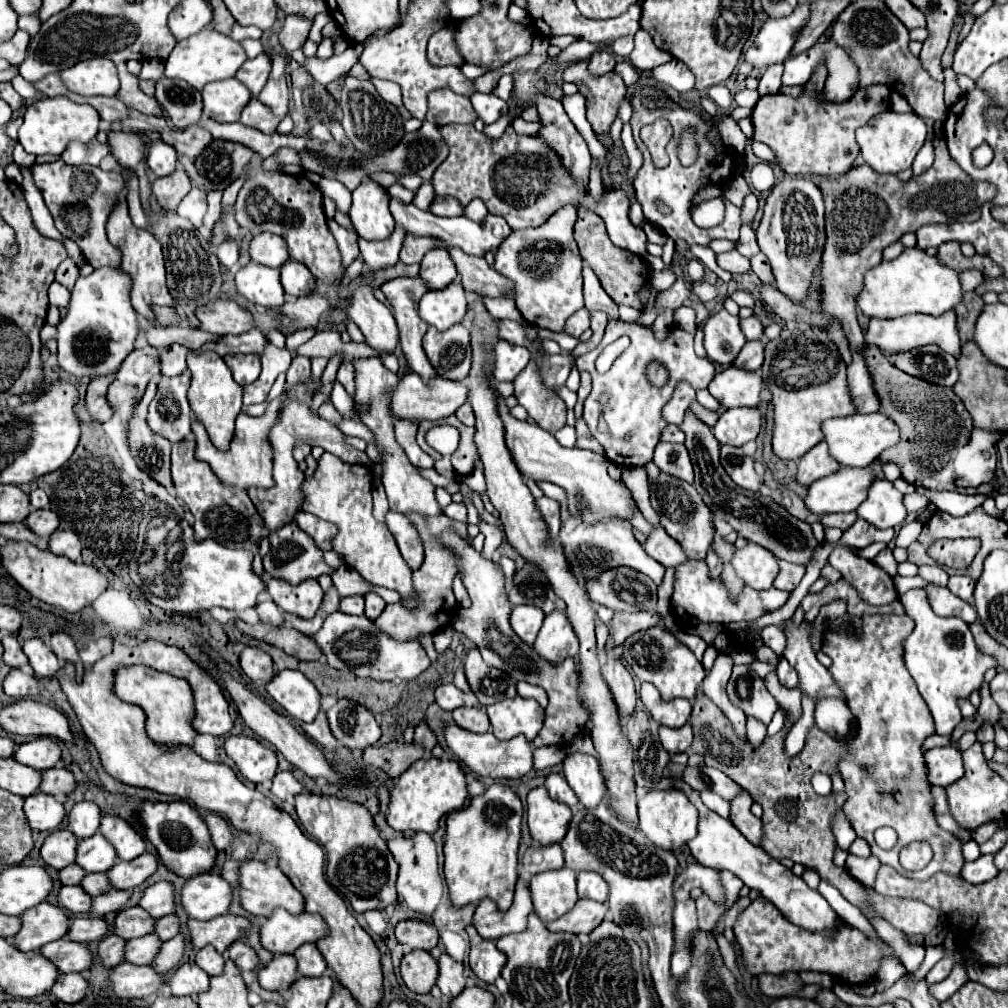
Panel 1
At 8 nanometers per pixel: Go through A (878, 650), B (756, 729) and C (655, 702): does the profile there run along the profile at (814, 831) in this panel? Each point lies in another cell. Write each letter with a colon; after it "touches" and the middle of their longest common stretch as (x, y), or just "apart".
A: touches (842, 755)
B: touches (752, 743)
C: touches (691, 711)

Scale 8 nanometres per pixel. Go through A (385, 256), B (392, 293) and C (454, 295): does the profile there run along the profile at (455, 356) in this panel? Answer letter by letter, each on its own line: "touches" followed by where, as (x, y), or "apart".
A: apart
B: touches (426, 353)
C: touches (447, 328)

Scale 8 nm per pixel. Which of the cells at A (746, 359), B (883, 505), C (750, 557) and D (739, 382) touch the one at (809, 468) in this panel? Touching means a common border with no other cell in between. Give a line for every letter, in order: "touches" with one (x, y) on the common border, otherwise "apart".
A: apart
B: apart
C: apart
D: apart

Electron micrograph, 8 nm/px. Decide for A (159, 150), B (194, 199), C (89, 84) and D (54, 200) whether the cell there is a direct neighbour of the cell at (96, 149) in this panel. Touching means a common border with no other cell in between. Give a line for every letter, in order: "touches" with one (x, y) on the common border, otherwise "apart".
A: apart
B: apart
C: apart
D: touches (79, 164)

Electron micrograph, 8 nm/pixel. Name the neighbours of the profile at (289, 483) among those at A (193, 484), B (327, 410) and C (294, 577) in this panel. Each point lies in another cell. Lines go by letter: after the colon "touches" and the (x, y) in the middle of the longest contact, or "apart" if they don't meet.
A: touches (256, 510)
B: touches (326, 420)
C: touches (280, 526)

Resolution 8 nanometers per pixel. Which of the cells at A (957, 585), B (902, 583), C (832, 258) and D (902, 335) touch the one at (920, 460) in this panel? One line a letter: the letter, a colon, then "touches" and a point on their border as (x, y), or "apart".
A: apart
B: apart
C: touches (869, 377)
D: touches (877, 347)

